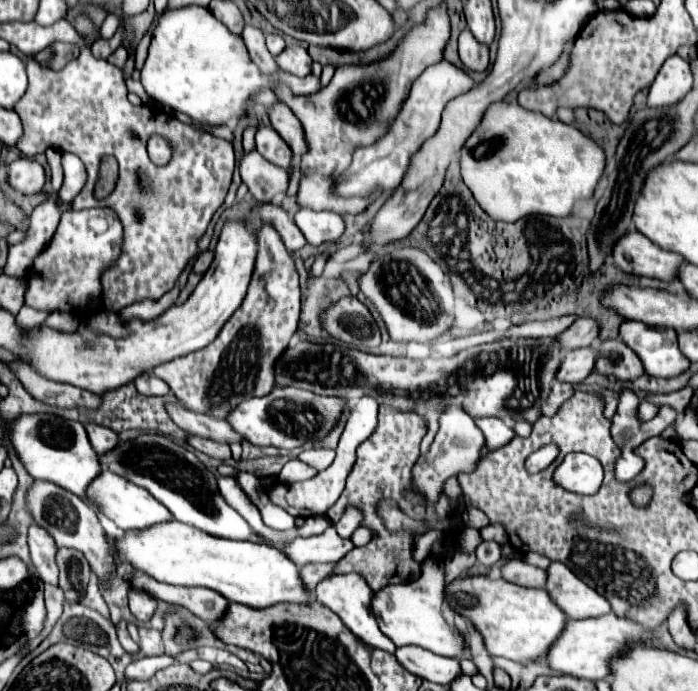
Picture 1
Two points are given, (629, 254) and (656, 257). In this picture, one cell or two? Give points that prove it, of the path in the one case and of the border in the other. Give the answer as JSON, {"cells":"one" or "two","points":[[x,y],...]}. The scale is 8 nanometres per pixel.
{"cells":"one","points":[[642,253]]}

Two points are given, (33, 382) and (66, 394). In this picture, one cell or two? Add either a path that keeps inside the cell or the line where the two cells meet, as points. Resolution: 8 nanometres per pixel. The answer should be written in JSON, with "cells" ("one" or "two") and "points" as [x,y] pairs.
{"cells":"one","points":[[67,391]]}

